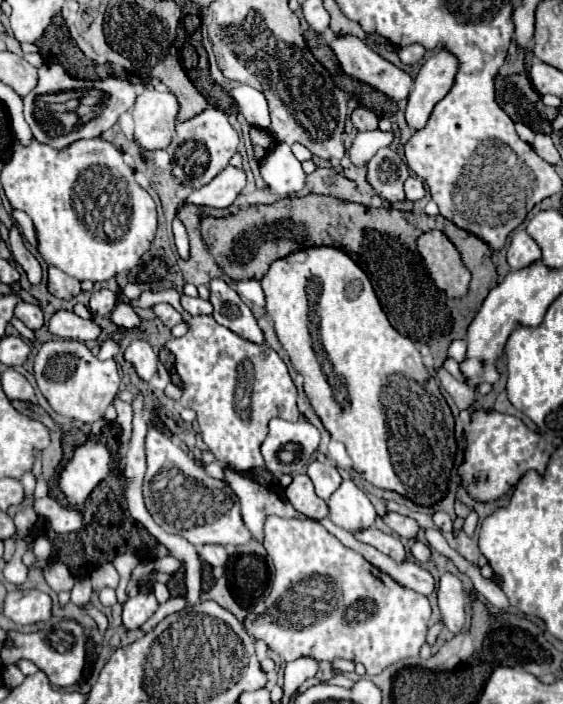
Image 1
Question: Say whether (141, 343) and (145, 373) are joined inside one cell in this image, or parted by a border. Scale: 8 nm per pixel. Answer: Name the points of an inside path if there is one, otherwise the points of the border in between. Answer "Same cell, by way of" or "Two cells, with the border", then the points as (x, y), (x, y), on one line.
Same cell, by way of (148, 358)

